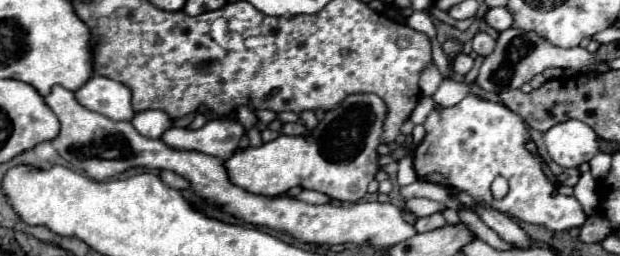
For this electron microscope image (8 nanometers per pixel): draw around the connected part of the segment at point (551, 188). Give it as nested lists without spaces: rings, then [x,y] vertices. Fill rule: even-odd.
[[[469,93],[455,107],[449,107],[449,109],[435,107],[429,113],[429,117],[425,119],[423,127],[425,127],[425,139],[413,151],[413,169],[419,179],[425,181],[425,179],[429,179],[429,173],[437,173],[437,175],[433,175],[433,181],[439,181],[445,187],[455,187],[455,189],[469,193],[475,199],[475,203],[489,205],[513,219],[519,219],[519,221],[525,221],[531,225],[541,225],[549,231],[569,231],[569,229],[581,227],[585,223],[587,215],[583,213],[579,201],[575,197],[559,195],[555,185],[545,175],[541,157],[531,153],[525,147],[529,141],[533,141],[525,119],[519,117],[517,113],[513,113],[511,109],[507,109],[503,103],[485,101],[485,99]],[[497,175],[503,175],[509,181],[509,193],[505,199],[493,199],[493,195],[489,191],[489,185],[493,183],[493,179]]]

